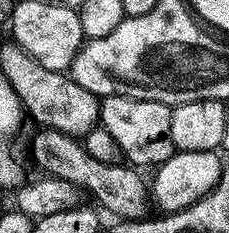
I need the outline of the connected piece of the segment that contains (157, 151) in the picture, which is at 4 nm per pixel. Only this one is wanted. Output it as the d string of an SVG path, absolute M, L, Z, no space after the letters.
M105 97L99 106L99 119L101 127L109 131L113 137L120 154L132 166L158 167L164 165L176 152L175 144L169 135L169 123L171 122L172 106L145 99L133 99L132 97Z

